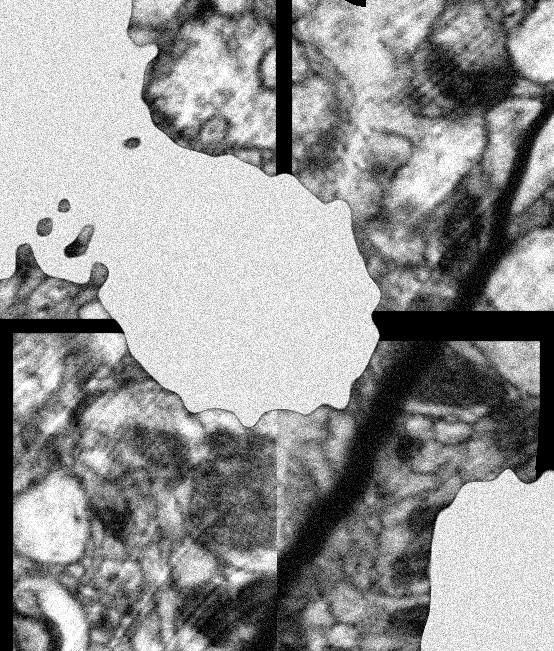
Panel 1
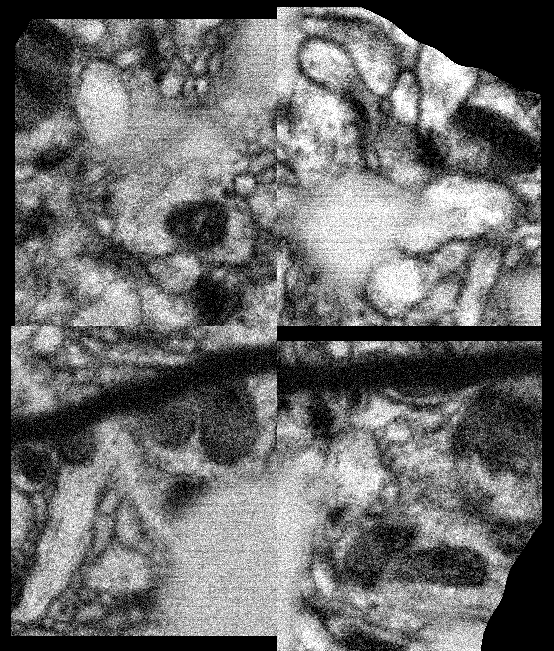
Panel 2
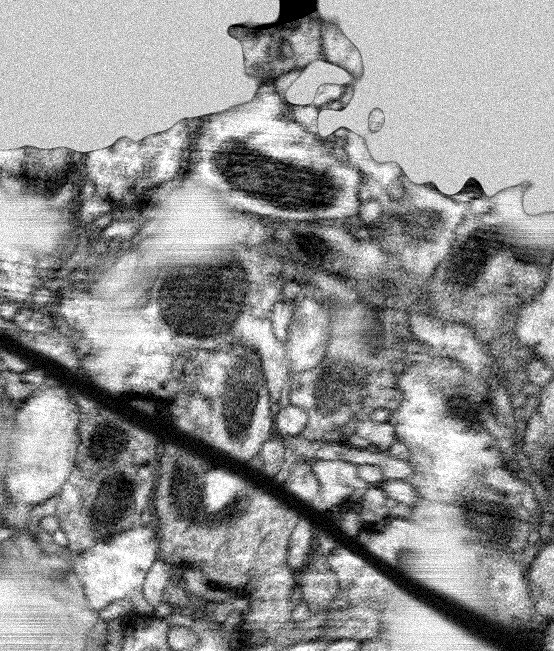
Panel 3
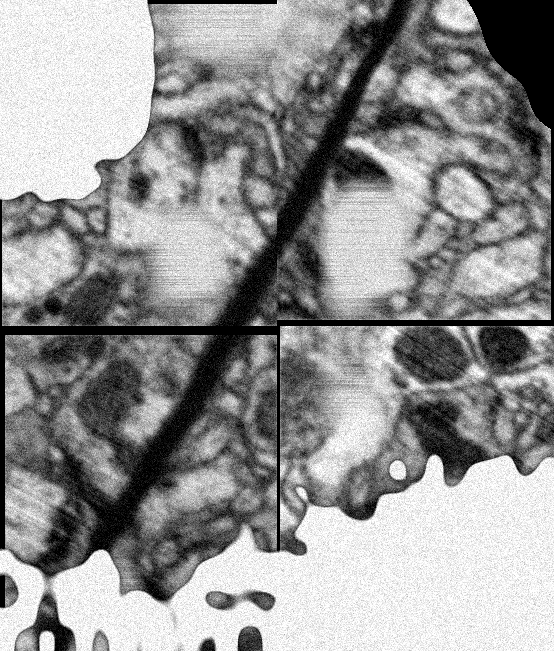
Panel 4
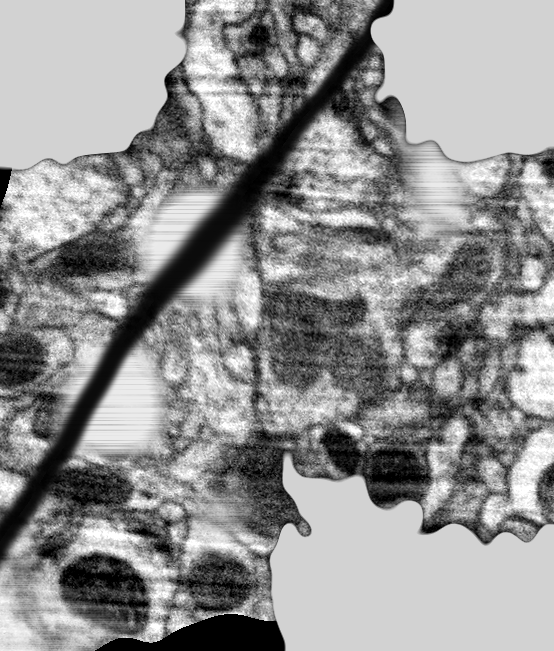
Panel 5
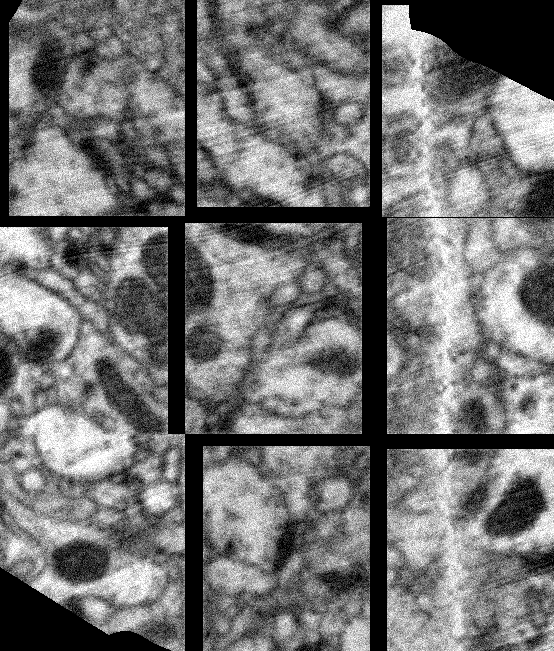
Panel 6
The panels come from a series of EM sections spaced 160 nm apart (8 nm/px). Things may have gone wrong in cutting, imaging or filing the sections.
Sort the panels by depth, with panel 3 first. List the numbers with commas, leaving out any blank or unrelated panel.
3, 4, 6, 2, 1, 5

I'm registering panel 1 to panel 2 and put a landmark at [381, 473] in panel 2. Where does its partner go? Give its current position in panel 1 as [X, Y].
[413, 476]

